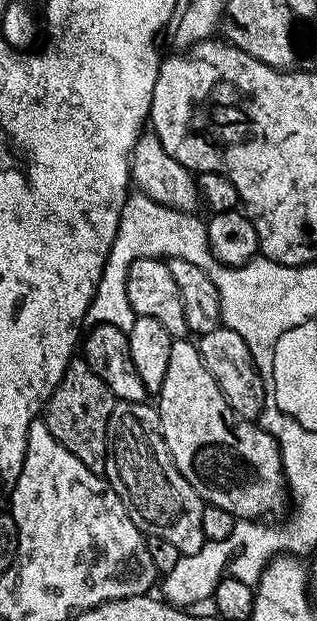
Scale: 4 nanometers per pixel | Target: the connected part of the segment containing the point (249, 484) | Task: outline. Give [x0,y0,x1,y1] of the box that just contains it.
[156,341,287,520]

